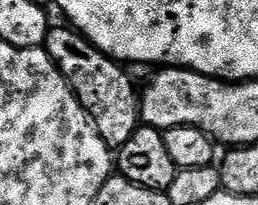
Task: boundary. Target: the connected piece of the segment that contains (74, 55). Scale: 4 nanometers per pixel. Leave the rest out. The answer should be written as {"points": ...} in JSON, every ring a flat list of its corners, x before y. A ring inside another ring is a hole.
{"points":[[71,27,49,28,42,48,48,52,58,71,62,71,66,83,70,83,74,95,82,107,86,107,90,119,94,119,98,135,102,135,109,149,120,150,126,139,130,139,130,135,134,135,134,131,142,125,138,85,136,89,135,83,128,78,128,73,124,70,127,68,121,62,107,57,102,50,95,49,82,34]]}

